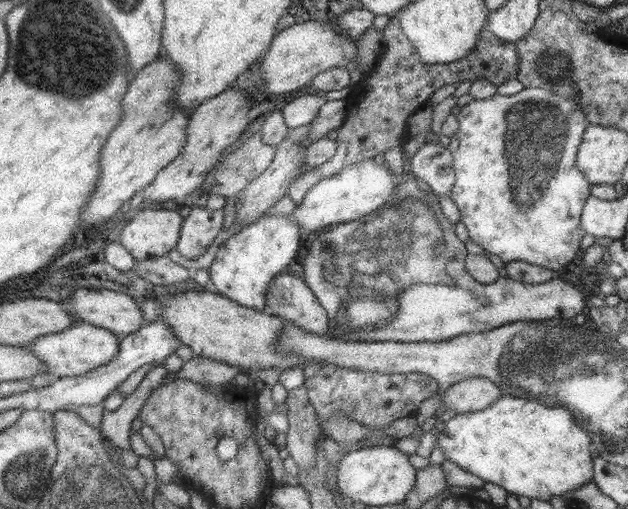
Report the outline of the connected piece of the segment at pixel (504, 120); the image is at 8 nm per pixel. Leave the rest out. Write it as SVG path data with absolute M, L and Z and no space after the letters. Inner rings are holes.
M534 87L523 88L510 96L495 93L462 105L456 120L457 131L450 135L447 147L455 174L448 196L458 207L460 222L465 225L468 238L505 264L525 261L554 273L572 267L580 250L581 237L585 235L580 226L581 210L590 196L590 183L576 164L577 148L587 124L577 95L568 98L547 88ZM525 179L529 183L529 197L525 197Z

